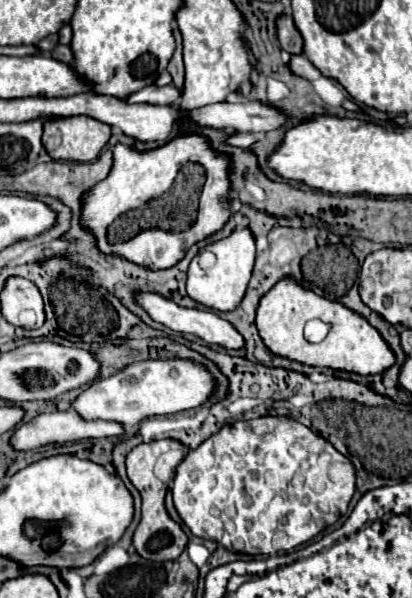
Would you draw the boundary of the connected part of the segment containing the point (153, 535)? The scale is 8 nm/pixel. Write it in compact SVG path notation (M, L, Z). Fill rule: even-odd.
M162 439L162 441L142 443L142 445L134 447L134 451L130 451L130 455L126 455L126 473L128 473L128 479L140 491L140 497L142 497L142 519L140 519L136 531L134 531L132 545L134 545L136 553L142 559L156 561L156 563L180 557L180 553L184 551L186 541L188 541L186 533L182 531L182 527L176 521L172 521L170 515L166 513L164 495L166 495L168 485L154 475L154 463L156 463L156 459L162 453L170 451L170 449L184 449L184 447L182 447L182 443L178 443L174 439Z

